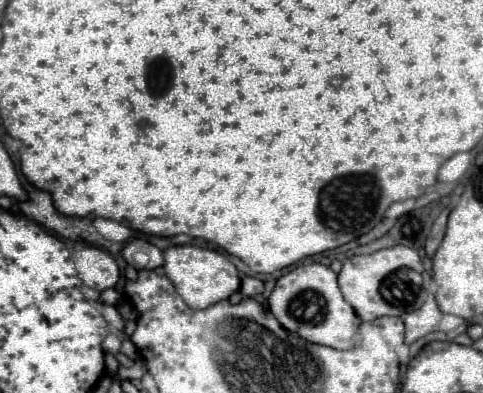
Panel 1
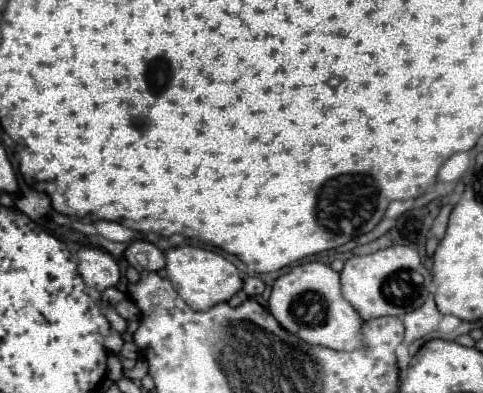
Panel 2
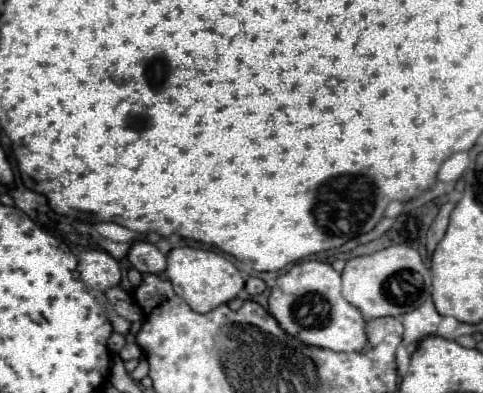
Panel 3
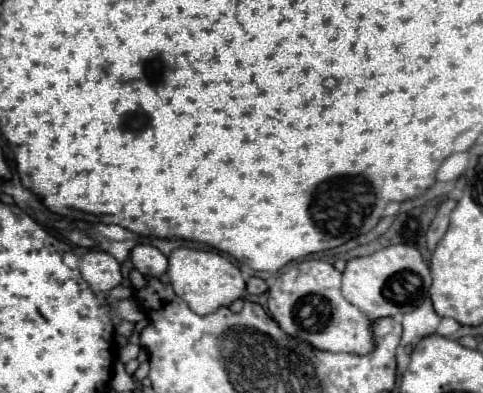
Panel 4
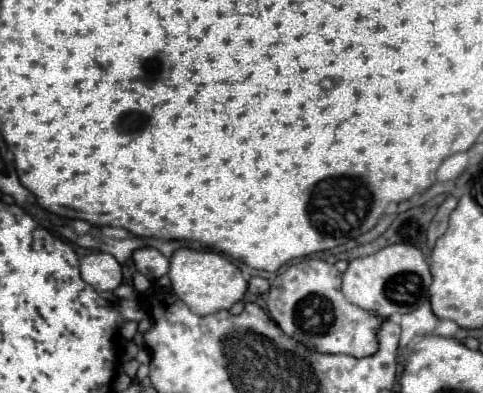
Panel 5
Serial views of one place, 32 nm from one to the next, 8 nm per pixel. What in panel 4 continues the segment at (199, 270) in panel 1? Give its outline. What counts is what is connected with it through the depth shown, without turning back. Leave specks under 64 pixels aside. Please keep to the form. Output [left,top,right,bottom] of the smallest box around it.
[168,248,246,316]

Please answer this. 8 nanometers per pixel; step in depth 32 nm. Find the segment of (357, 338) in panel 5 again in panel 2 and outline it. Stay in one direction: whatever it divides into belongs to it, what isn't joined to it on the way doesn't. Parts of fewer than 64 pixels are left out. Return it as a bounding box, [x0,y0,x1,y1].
[268,262,362,350]

